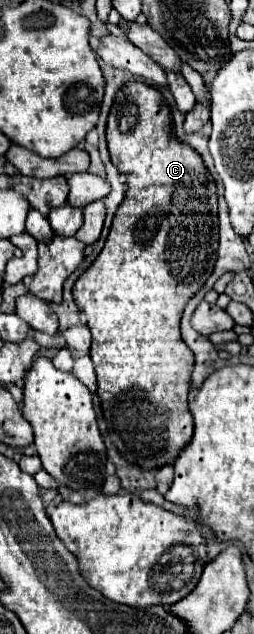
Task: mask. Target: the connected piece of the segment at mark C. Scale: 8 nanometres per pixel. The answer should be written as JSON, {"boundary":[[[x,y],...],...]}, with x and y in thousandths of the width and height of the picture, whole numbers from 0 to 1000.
{"boundary":[[[492,129],[461,142],[421,186],[421,227],[445,259],[476,274],[500,274],[500,306],[445,344],[398,401],[295,445],[287,470],[311,489],[335,492],[366,530],[358,568],[382,587],[382,621],[429,688],[492,726],[587,741],[689,729],[713,707],[760,688],[736,621],[768,568],[713,536],[705,505],[744,470],[831,435],[854,410],[854,293],[799,249],[689,218],[642,148],[571,129]]]}

